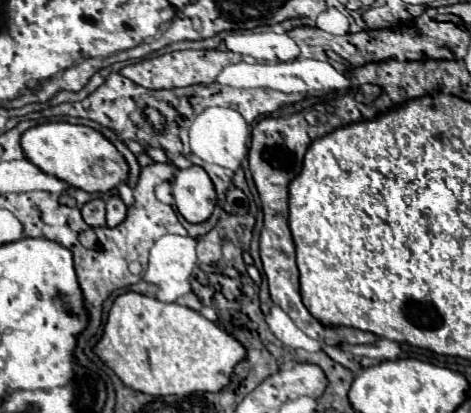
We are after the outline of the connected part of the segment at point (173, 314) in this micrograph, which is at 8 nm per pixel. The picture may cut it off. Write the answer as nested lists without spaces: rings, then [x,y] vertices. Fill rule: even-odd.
[[[124,293],[116,297],[108,315],[108,323],[104,327],[104,335],[94,351],[108,367],[114,369],[114,373],[128,387],[148,395],[188,395],[222,391],[222,385],[230,385],[234,367],[246,359],[246,347],[226,329],[208,321],[198,311],[178,303],[162,303],[156,297],[146,297],[140,293]]]

